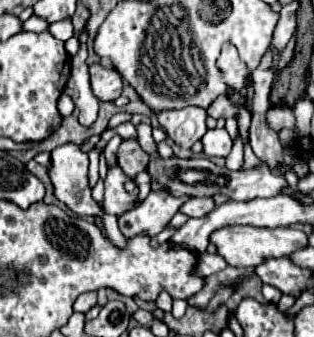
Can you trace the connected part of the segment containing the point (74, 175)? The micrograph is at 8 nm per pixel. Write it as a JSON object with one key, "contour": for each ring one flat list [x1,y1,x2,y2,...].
{"contour":[[63,144,63,146,55,148,51,152,51,168,49,168,49,176,55,186,55,196,79,216,93,216,93,218,99,216,103,220,107,236,113,240,113,244,117,244,121,248,121,244,125,244,125,236,119,230,118,218,111,214,105,214,101,210,101,206,91,198,91,186,87,182,87,166,89,166,89,158,87,158,87,154,81,152,81,148,77,144]]}

